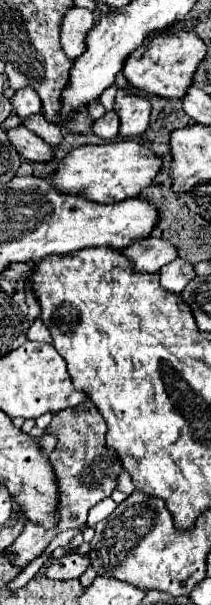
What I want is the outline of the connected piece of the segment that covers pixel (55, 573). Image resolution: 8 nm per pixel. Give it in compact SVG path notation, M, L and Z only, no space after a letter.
M64 554L64 556L60 556L60 558L56 558L56 560L52 560L48 566L46 566L46 570L44 570L44 574L48 576L48 578L54 578L54 580L64 580L64 578L78 578L84 570L86 570L86 566L90 564L90 558L88 556L80 556L80 554Z

